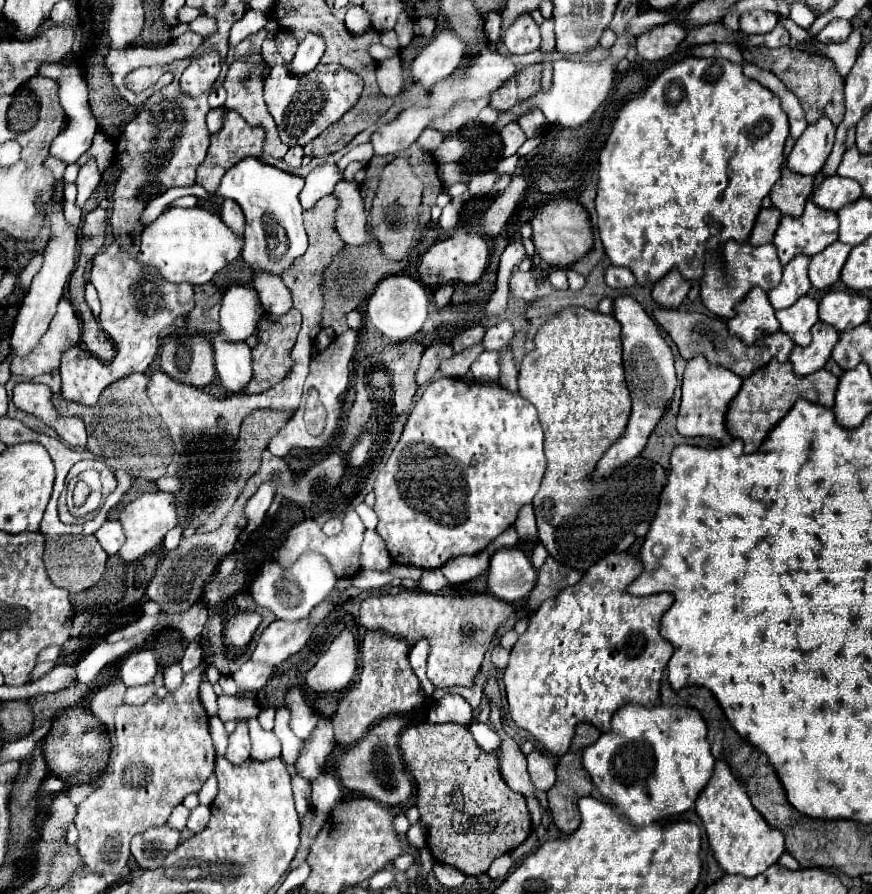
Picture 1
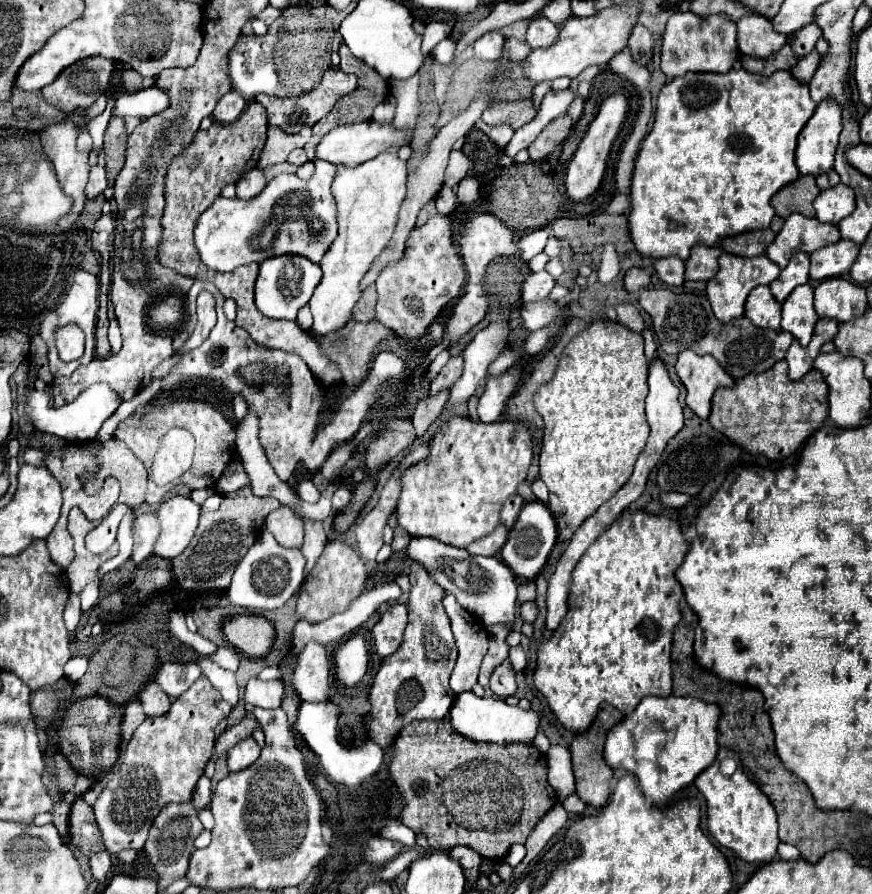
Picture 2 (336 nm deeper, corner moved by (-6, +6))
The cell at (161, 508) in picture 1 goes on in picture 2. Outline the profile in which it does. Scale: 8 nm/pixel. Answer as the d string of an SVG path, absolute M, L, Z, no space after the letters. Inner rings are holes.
M173 497L173 499L167 499L159 505L157 509L157 519L159 519L159 525L161 525L161 533L159 533L159 539L155 541L155 555L163 557L163 559L173 559L177 557L191 541L195 529L197 529L197 523L199 523L199 505L191 499L191 497Z

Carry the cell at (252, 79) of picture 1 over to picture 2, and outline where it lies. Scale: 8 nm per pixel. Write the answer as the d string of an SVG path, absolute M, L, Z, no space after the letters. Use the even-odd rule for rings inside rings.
M269 127L267 143L265 143L263 151L261 151L257 167L263 169L263 167L273 165L273 163L283 163L287 159L287 155L293 149L303 147L309 141L309 137L311 137L311 129L303 129L297 135L289 135L285 131L279 131L279 127Z

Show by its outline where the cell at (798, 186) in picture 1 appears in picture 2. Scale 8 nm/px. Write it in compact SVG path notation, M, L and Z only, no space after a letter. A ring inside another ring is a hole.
M801 175L793 183L779 189L773 195L771 205L773 205L775 213L783 219L787 219L791 213L801 213L801 215L807 215L807 217L815 217L813 201L815 201L817 195L819 195L819 187L815 183L815 177Z

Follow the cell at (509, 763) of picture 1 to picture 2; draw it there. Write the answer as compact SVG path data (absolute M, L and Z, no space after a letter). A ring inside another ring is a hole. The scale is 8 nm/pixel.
M571 793L571 795L567 795L565 799L561 799L561 805L565 807L565 811L567 813L575 813L575 815L579 815L579 813L583 813L583 809L587 807L575 793Z

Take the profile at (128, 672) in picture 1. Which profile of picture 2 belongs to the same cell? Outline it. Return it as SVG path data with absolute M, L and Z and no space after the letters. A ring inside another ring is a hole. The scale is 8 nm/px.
M163 663L155 673L155 683L167 695L179 697L201 675L197 663Z

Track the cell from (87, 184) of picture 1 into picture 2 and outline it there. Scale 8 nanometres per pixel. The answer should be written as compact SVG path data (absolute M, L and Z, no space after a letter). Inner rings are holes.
M93 165L91 167L91 175L89 175L89 183L87 183L87 189L85 189L85 195L89 199L101 195L107 187L107 175L105 175L105 167L99 167L99 165Z

